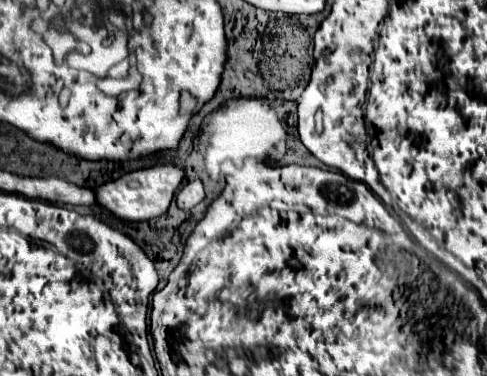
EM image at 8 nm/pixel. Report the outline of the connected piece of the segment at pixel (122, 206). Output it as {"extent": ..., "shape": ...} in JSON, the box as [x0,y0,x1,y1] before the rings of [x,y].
{"extent":[94,163,186,221],"shape":[[[172,163],[154,165],[148,169],[130,171],[116,181],[96,187],[94,191],[96,191],[98,203],[102,207],[106,207],[108,211],[112,211],[116,217],[128,219],[128,221],[148,221],[148,219],[160,217],[168,211],[168,207],[174,199],[174,193],[180,187],[184,175],[186,175],[186,169],[182,165],[172,165]]]}

